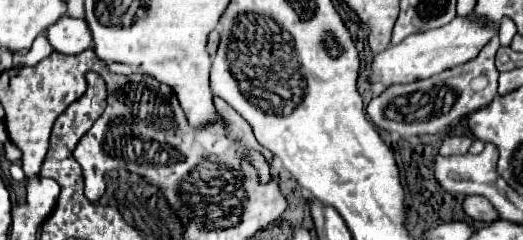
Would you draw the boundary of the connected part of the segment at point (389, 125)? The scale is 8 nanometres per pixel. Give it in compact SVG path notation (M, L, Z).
M495 35L473 61L451 67L425 81L391 85L379 97L371 99L371 103L367 105L369 119L379 129L395 131L403 139L413 139L413 137L425 135L425 133L429 133L429 135L439 133L451 121L465 117L465 115L489 105L495 99L497 79L499 79L499 71L495 67L497 49L499 49L499 35Z

